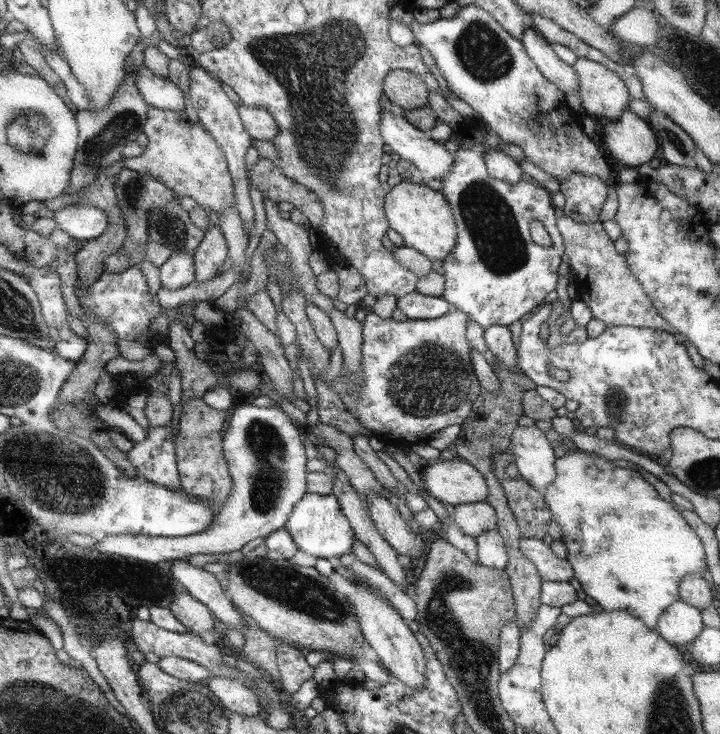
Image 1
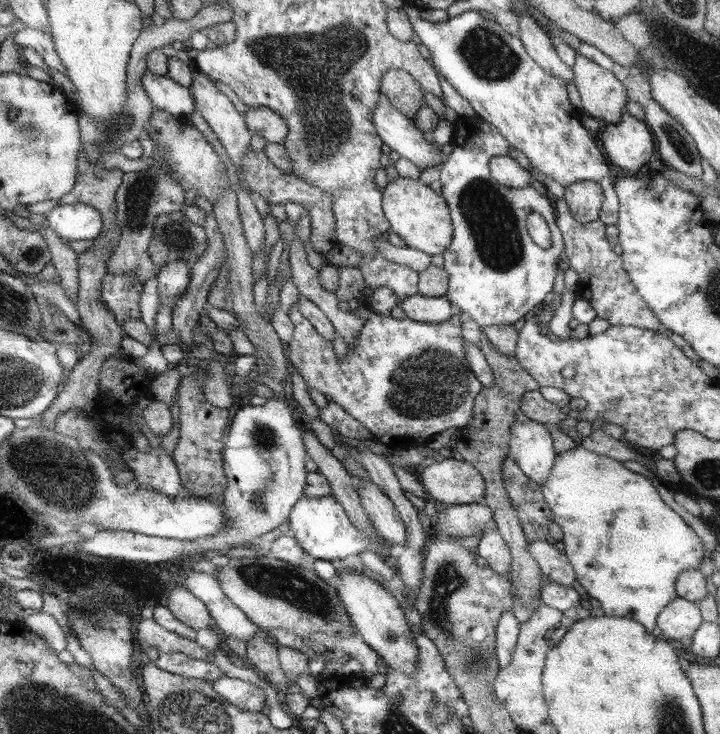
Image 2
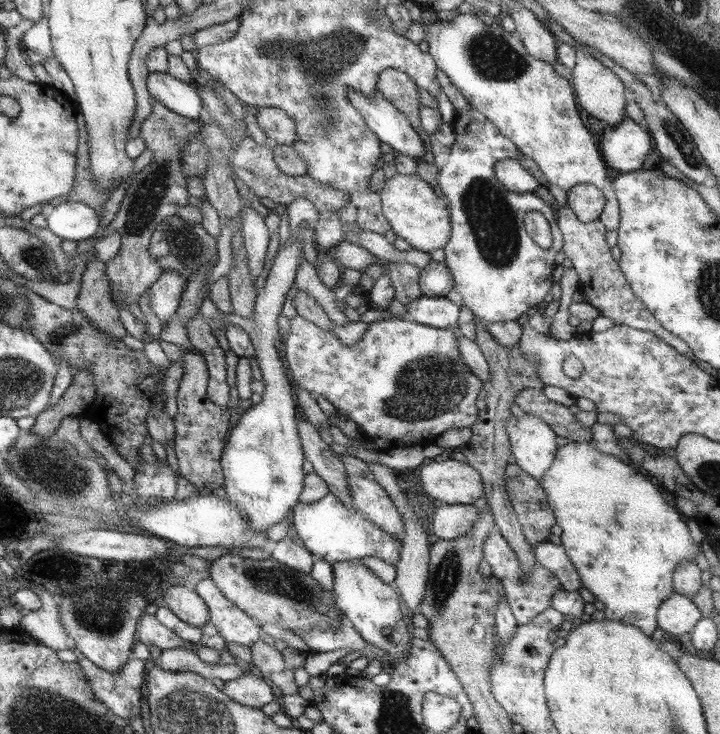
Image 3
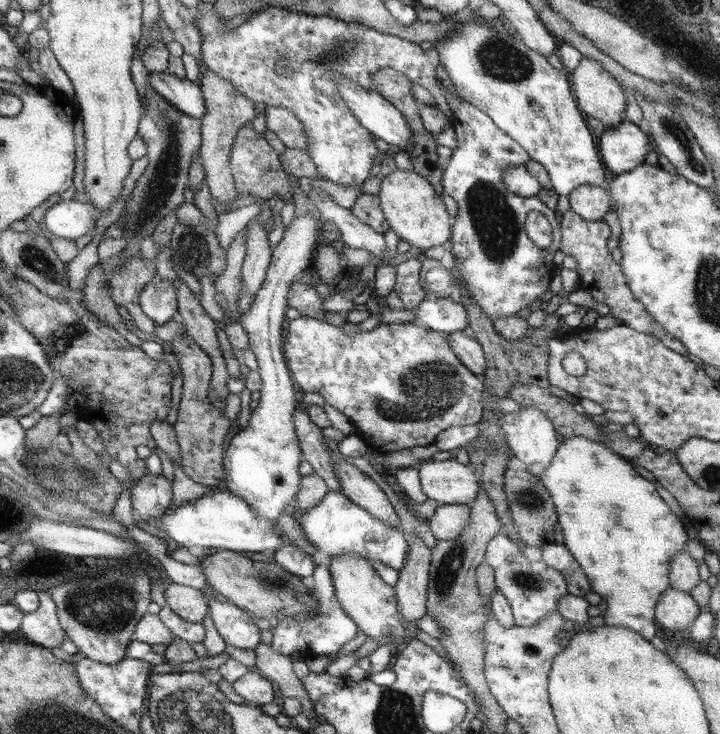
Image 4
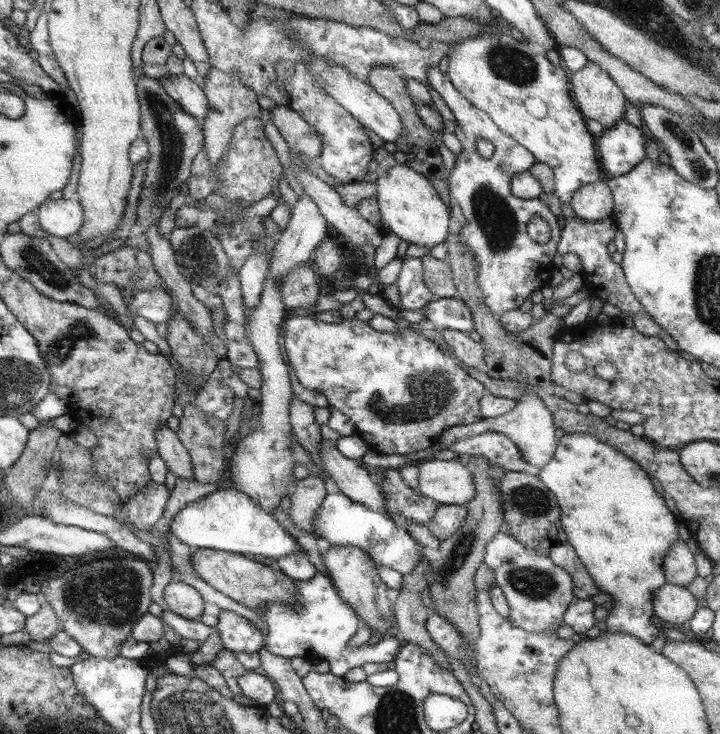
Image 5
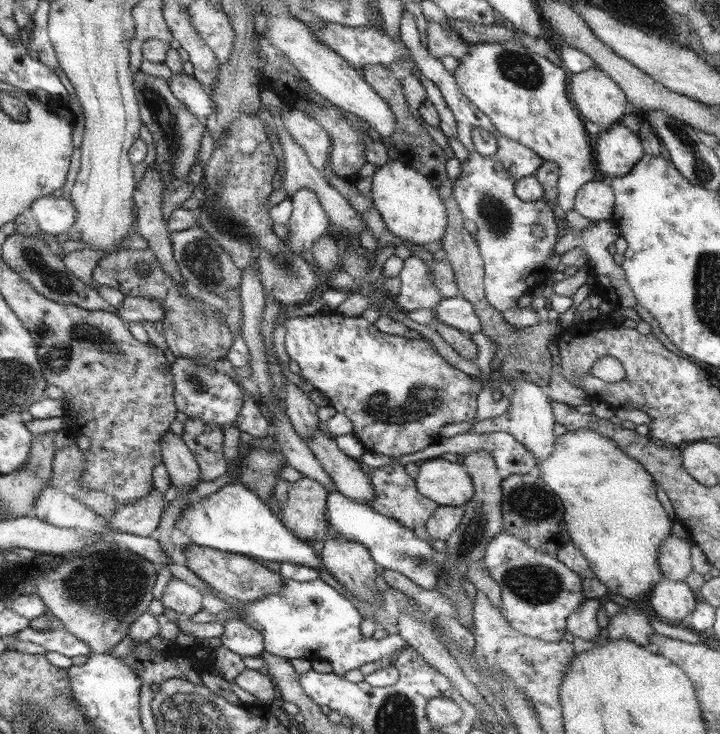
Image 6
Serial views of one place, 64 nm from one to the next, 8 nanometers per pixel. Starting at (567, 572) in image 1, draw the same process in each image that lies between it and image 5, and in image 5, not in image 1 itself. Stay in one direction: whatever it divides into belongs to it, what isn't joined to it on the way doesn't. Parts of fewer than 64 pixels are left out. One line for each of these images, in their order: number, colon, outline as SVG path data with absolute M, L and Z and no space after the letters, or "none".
2: M529 542L527 554L533 558L535 564L539 564L541 572L547 574L555 584L561 584L565 588L573 588L575 570L567 562L567 558L549 542Z
3: M543 542L543 544L535 546L535 556L537 556L537 564L545 566L551 574L555 574L559 578L563 590L579 592L581 588L585 588L581 584L581 578L579 578L575 566L569 562L569 558L565 556L565 550L559 544Z
4: M547 544L547 546L543 546L541 548L541 558L543 558L543 564L559 570L565 576L569 594L585 598L591 592L589 580L587 580L585 572L581 570L581 564L575 564L573 556L569 554L569 550L563 544Z
5: M567 542L559 544L559 546L553 546L549 550L549 560L571 574L571 578L575 582L573 592L575 592L577 598L591 600L593 596L601 594L601 588L595 584L595 580L591 578L591 574L585 568L585 564L579 562L579 558L575 556L575 550Z

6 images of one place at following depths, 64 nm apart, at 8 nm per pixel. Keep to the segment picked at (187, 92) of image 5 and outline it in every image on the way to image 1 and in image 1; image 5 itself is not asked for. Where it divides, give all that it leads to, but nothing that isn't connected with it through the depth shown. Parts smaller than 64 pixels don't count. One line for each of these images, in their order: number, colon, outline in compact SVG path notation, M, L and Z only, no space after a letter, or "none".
1: M143 66L143 70L139 70L139 84L137 86L151 108L185 112L187 94L177 84L171 84L171 80L151 74L145 66Z
2: M147 70L143 86L153 106L171 114L173 118L175 116L189 118L193 112L197 112L193 92L183 84L177 84L175 80L171 80L171 76L157 76Z
3: M149 72L147 90L151 92L153 98L157 98L163 106L167 106L179 116L193 120L203 116L203 100L197 86L193 86L193 82L185 84L175 80L175 76Z
4: M151 72L149 86L153 90L157 90L157 94L167 98L167 102L171 102L179 112L183 112L187 116L193 116L193 118L201 120L203 114L207 112L203 90L195 82L179 80L175 76L171 76L171 74Z

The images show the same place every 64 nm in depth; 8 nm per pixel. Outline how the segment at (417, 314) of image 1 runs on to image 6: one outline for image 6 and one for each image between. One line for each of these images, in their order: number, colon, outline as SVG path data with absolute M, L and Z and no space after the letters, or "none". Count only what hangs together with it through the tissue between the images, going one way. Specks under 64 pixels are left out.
2: M415 294L405 302L399 302L401 310L409 320L425 322L425 324L443 324L457 316L457 308L443 296L421 296Z
3: M421 296L417 302L407 306L407 318L423 326L449 330L459 326L459 306L455 306L447 298Z
4: M425 298L423 304L413 312L415 312L415 324L433 330L437 334L463 332L469 326L467 308L449 298L437 298L437 300Z
5: M455 298L433 300L429 306L423 308L423 314L425 314L425 326L435 328L437 332L441 332L443 328L451 328L469 334L475 324L469 306L463 300Z
6: M461 296L455 298L445 298L437 308L435 308L435 320L441 320L443 324L449 324L461 332L477 334L481 332L481 322L479 314L473 308L471 302L463 300Z

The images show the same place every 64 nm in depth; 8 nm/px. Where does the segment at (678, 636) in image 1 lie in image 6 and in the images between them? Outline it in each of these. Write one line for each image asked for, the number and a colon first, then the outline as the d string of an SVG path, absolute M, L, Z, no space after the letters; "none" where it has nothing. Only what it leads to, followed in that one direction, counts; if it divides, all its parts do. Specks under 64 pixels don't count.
2: M677 596L659 612L657 632L667 636L669 640L675 640L677 644L681 638L693 636L701 622L703 618L699 606Z
3: M673 592L669 598L665 598L657 608L657 626L659 634L669 632L675 636L681 636L683 632L689 632L695 628L697 620L701 620L701 610L693 604L691 598Z
4: M669 586L655 602L655 622L661 630L685 630L699 614L697 606L689 592Z
5: M665 582L653 594L653 600L651 600L653 618L657 624L665 624L669 628L683 624L683 622L689 622L697 610L695 600L697 598L685 586Z
6: M661 578L649 592L647 602L649 610L663 622L677 622L693 612L697 592L693 592L685 580Z

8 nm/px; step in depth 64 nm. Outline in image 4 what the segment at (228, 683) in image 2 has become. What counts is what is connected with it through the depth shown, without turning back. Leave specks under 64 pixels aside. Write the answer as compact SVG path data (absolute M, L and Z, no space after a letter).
M249 670L245 676L235 680L233 682L233 692L237 696L241 696L253 708L261 708L263 704L269 704L275 698L273 684L255 670Z

